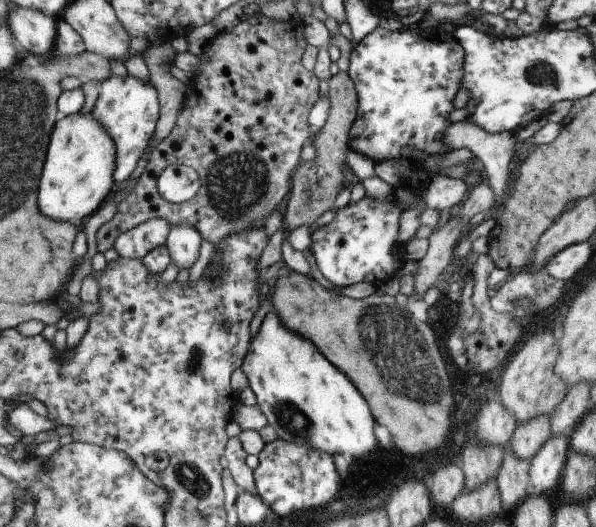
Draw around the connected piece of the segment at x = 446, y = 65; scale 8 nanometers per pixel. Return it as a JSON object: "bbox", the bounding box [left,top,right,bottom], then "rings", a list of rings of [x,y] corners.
{"bbox":[349,26,467,162],"rings":[[[412,26],[403,31],[379,27],[373,31],[353,49],[351,55],[349,72],[360,94],[360,116],[352,129],[350,147],[367,154],[376,162],[399,159],[401,149],[407,145],[415,146],[430,155],[448,153],[442,139],[444,131],[451,125],[449,117],[455,111],[453,103],[457,99],[457,92],[464,84],[467,55],[464,42],[441,26],[426,30]]]}

